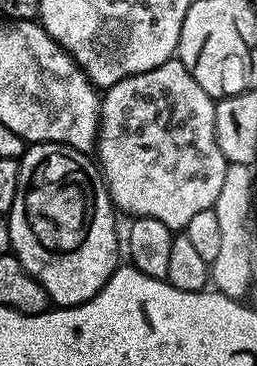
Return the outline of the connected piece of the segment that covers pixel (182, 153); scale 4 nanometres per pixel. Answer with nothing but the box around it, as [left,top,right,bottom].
[95,60,228,232]

